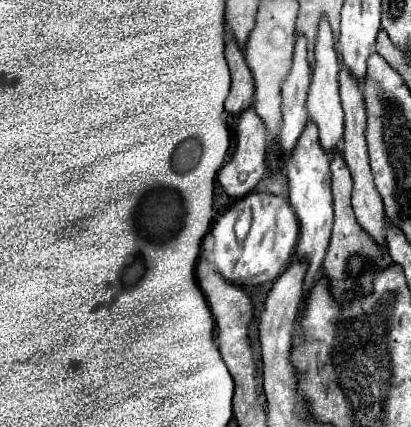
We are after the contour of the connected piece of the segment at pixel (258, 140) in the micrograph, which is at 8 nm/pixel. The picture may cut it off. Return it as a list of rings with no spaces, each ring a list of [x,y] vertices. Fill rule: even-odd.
[[[248,108],[244,110],[240,116],[238,116],[238,130],[236,130],[236,150],[234,150],[234,156],[228,164],[222,166],[222,170],[218,172],[218,182],[222,184],[224,192],[230,196],[230,198],[242,198],[246,196],[248,192],[254,190],[254,186],[262,180],[264,176],[264,170],[266,170],[266,126],[262,124],[260,116],[254,112],[254,108]],[[240,174],[246,174],[246,180],[240,182]]]

